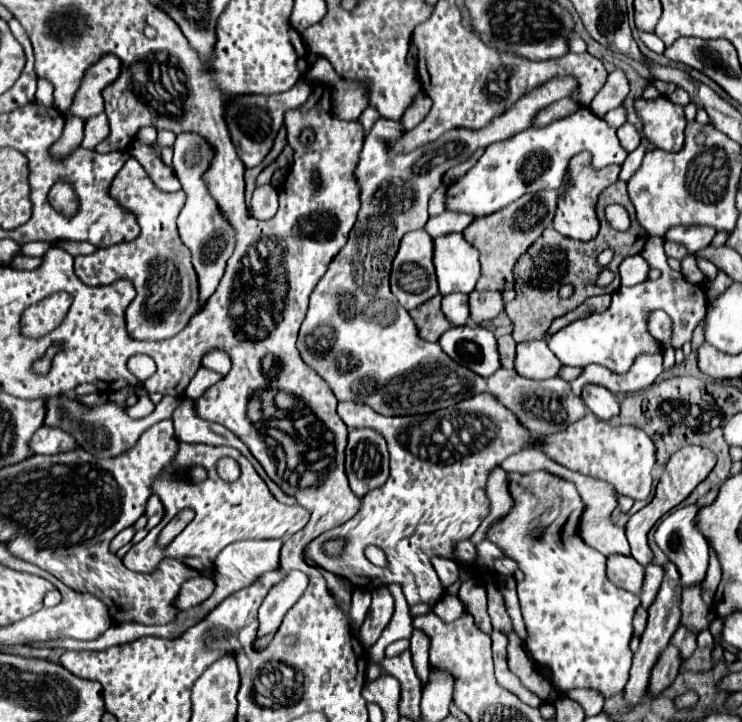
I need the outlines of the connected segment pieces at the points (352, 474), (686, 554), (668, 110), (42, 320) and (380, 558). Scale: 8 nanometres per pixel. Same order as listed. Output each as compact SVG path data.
M351 429L345 457L349 487L357 497L387 481L389 453L381 433L373 429Z
M695 505L681 507L681 509L671 511L669 515L665 515L665 519L655 529L655 543L667 555L667 559L677 567L677 571L681 575L681 587L683 589L699 585L705 579L707 565L709 565L709 545L707 545L705 537L693 525L695 515L697 515Z
M665 95L657 99L635 99L635 113L643 121L643 133L649 143L663 151L679 151L683 147L685 115L683 107L671 103Z
M55 293L45 297L43 301L25 309L19 321L19 331L25 337L43 337L51 333L69 311L71 297L67 293Z
M370 545L365 549L365 556L369 559L370 562L379 565L385 566L387 565L387 559L385 557L384 552L379 549L379 547Z

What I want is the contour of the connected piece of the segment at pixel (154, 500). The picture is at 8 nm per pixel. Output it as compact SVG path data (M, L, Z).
M151 495L149 497L149 501L147 501L147 507L145 507L145 515L147 515L147 519L149 519L149 523L147 523L147 529L153 529L161 519L163 519L163 505L161 505L161 501L159 501L159 497L157 495Z

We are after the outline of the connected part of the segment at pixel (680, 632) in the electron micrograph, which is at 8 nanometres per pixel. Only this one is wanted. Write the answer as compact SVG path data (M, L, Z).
M679 625L679 629L673 633L673 637L671 637L671 645L673 647L677 647L679 649L679 657L681 657L681 661L687 661L689 657L691 657L691 653L697 649L697 645L695 645L695 633L689 633L689 629L685 629L683 625Z

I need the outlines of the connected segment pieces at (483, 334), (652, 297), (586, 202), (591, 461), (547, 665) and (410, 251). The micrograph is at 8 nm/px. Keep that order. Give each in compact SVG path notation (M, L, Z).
M479 325L451 327L439 337L441 349L459 365L481 377L493 375L501 363L493 333Z
M649 237L641 251L641 257L649 263L649 267L661 271L661 277L657 281L645 281L645 283L639 283L633 287L619 287L619 291L613 293L613 301L607 311L577 319L577 321L569 323L567 327L563 327L561 331L557 331L549 339L549 349L555 353L555 357L563 365L581 367L581 365L597 363L617 375L625 375L639 355L655 355L655 353L663 351L663 343L649 345L649 331L647 331L647 323L645 323L645 313L659 309L659 307L665 307L665 313L673 321L671 349L677 351L683 347L683 343L691 341L693 329L697 327L697 313L701 313L701 319L705 317L707 295L701 285L687 281L681 275L681 271L673 271L667 265L667 255L663 253L663 243L665 243L663 237Z
M579 153L569 161L569 183L567 189L559 195L559 203L557 203L557 213L553 219L553 229L559 231L563 237L569 239L577 239L577 241L589 241L597 235L599 231L599 221L595 215L595 203L597 203L597 195L613 185L617 181L617 175L621 171L621 165L609 165L605 169L591 169L591 161L589 161L589 153Z
M587 413L581 421L577 421L577 425L569 425L569 429L557 433L555 437L545 437L545 441L535 441L535 443L557 463L573 471L591 477L601 477L613 483L621 495L627 495L635 501L644 500L649 495L655 449L651 437L643 433L639 427L633 425L611 427L609 423L593 417L593 413Z
M533 471L533 473L507 473L507 489L509 489L509 495L513 497L513 509L499 517L497 521L493 521L493 525L489 527L487 531L487 539L491 543L495 543L503 553L505 557L513 559L519 569L523 571L525 579L517 585L517 593L519 593L519 603L521 603L521 613L523 613L523 621L525 621L525 629L527 629L527 637L525 637L525 647L529 649L533 661L541 667L541 669L549 669L551 673L551 685L555 689L555 693L559 695L567 695L569 691L575 691L575 689L595 689L599 691L605 699L617 695L623 691L625 687L625 681L629 679L629 667L631 667L631 659L633 659L633 651L629 649L629 641L631 641L631 635L633 635L633 625L631 625L631 619L633 619L633 613L635 609L639 607L639 601L637 601L637 595L625 591L625 589L619 589L615 587L607 575L605 575L605 557L595 551L593 547L589 547L581 535L579 535L579 521L581 521L581 515L583 515L583 499L581 495L577 493L577 487L573 481L565 481L553 473L547 473L547 471Z
M423 229L411 231L401 239L401 247L393 259L391 269L391 291L407 311L421 305L423 301L429 301L439 293L431 259L433 259L433 239Z

